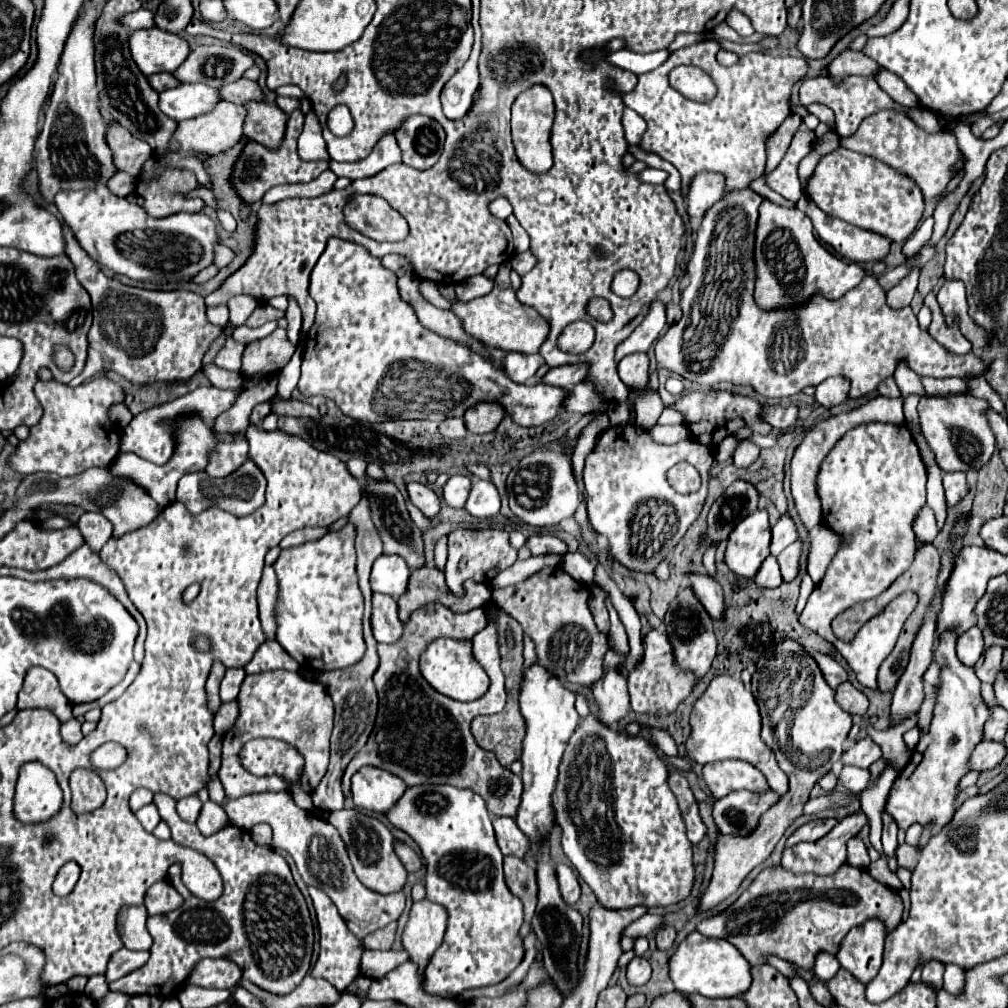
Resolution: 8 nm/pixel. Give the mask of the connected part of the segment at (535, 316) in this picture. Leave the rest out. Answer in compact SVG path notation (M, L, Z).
M507 261L501 265L497 279L495 279L495 287L491 293L487 293L485 297L473 299L473 301L457 301L455 291L451 285L441 285L439 291L445 295L447 301L451 301L453 305L453 313L457 313L457 317L463 321L463 329L467 329L467 333L471 333L471 337L483 341L483 345L487 347L497 347L503 351L517 351L517 353L537 353L541 343L547 337L547 321L543 317L539 317L539 313L527 305L521 305L515 297L513 297L513 289L511 283L507 279Z

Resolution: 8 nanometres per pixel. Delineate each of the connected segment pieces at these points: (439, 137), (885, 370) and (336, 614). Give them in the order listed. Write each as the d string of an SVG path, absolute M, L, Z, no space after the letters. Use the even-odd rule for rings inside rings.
M423 115L407 117L395 131L395 137L403 153L403 163L415 169L429 169L435 165L445 143L443 127L435 119Z
M745 189L745 191L737 191L737 193L731 193L731 195L723 197L723 199L721 199L719 203L715 203L715 205L707 211L707 215L703 217L703 223L701 223L701 227L697 229L697 239L695 239L693 255L691 255L691 259L689 259L689 263L687 263L687 275L691 277L693 287L691 287L691 283L689 283L689 287L685 287L685 289L681 291L679 307L681 307L681 313L683 313L683 315L681 315L681 319L679 319L677 323L673 323L673 325L667 329L667 333L665 333L665 335L657 341L657 345L655 345L655 355L657 355L657 365L659 365L659 367L667 367L667 369L679 373L681 377L685 377L685 379L689 379L689 381L693 381L693 383L705 385L705 387L715 387L717 383L727 381L727 383L741 385L741 387L747 387L747 385L749 385L749 387L755 389L755 393L759 393L759 395L763 395L763 397L779 397L779 399L797 395L797 393L803 391L805 387L809 387L809 385L819 385L821 381L825 381L827 377L833 377L833 375L847 377L847 379L851 381L851 397L861 397L861 395L867 395L867 393L875 391L879 381L883 381L885 377L893 375L893 371L895 371L895 367L897 367L897 363L899 363L901 359L907 361L907 365L909 365L917 375L931 375L931 377L961 377L961 379L967 381L967 379L979 377L979 375L983 375L983 373L987 371L987 365L983 363L983 359L979 359L973 351L969 351L969 353L965 353L965 355L951 353L951 351L947 351L945 347L941 347L935 339L931 339L929 333L923 333L923 331L919 329L919 325L917 325L917 317L915 317L915 313L911 311L911 307L899 309L899 311L889 309L889 307L885 305L885 291L879 287L877 279L871 277L871 275L865 275L865 279L863 279L855 289L851 289L843 299L839 299L839 301L827 301L827 299L823 299L821 295L815 295L807 305L801 305L801 307L797 307L797 309L777 309L777 311L763 311L763 309L759 309L759 307L755 305L755 301L753 301L753 281L755 281L753 241L755 241L757 209L759 209L761 203L763 203L763 197L761 197L761 195L757 195L753 189ZM705 357L711 359L711 367L709 367L709 363L695 363L695 359L701 361L701 359L705 359Z
M345 525L341 531L323 535L299 547L281 549L273 569L277 573L277 643L299 661L301 669L331 671L355 665L365 653L361 631L363 595L355 573L355 529Z

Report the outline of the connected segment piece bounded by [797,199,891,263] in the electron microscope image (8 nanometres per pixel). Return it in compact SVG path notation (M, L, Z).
M799 199L797 209L801 209L813 223L821 241L831 245L839 255L851 261L883 261L889 253L891 241L883 239L877 233L859 229L851 223L839 221L837 217L829 217L823 213L811 199Z

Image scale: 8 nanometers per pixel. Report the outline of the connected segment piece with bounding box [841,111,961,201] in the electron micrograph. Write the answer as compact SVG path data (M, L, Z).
M879 111L875 115L865 117L857 133L853 137L841 139L841 145L857 153L871 155L883 161L885 165L899 169L899 173L911 177L919 185L925 201L931 201L933 197L945 191L947 183L951 181L951 165L961 155L951 131L939 131L935 135L929 135L921 127L917 127L909 117L895 111Z

